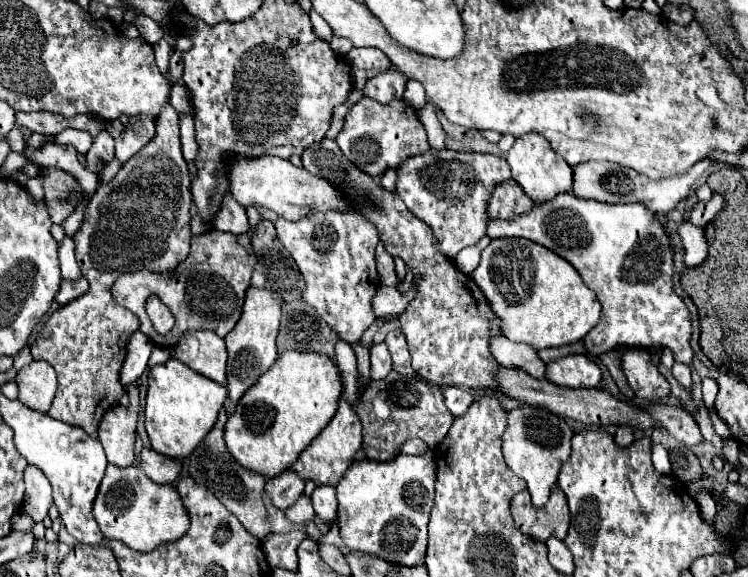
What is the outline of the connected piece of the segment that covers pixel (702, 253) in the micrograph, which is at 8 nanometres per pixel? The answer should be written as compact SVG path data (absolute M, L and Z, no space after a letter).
M681 222L677 226L677 234L685 250L685 266L687 268L699 266L707 258L707 240L703 236L703 230L693 226L691 222Z

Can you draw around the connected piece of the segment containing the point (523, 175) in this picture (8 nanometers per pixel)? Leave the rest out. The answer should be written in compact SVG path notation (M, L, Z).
M537 132L517 138L515 144L511 146L511 150L505 154L505 160L509 162L513 180L517 180L521 184L521 188L529 194L529 198L535 204L543 204L543 202L555 198L557 194L571 190L571 184L573 184L571 166L567 164L567 160L561 154L553 152L549 142Z

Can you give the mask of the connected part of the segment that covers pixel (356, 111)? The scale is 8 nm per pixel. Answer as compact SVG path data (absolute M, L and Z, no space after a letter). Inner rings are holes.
M359 100L347 114L345 126L335 140L349 162L353 162L361 172L371 178L381 176L387 168L397 168L409 156L427 152L427 132L417 118L417 112L403 100L393 100L393 104L377 104L375 100Z

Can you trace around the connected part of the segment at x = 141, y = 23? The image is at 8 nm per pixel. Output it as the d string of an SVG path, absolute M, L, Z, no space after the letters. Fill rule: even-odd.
M139 12L139 18L135 20L135 28L141 32L141 38L147 40L151 46L155 46L163 38L163 28L151 18L145 18L141 12Z

